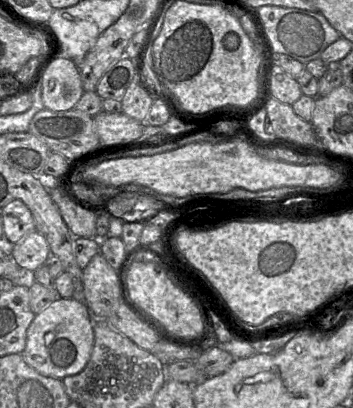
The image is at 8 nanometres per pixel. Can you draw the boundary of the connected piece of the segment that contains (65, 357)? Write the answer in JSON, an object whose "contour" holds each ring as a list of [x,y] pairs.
{"contour":[[[57,297],[48,307],[36,314],[27,330],[26,347],[22,352],[26,363],[39,374],[64,379],[79,374],[90,360],[94,346],[94,322],[81,298]]]}

